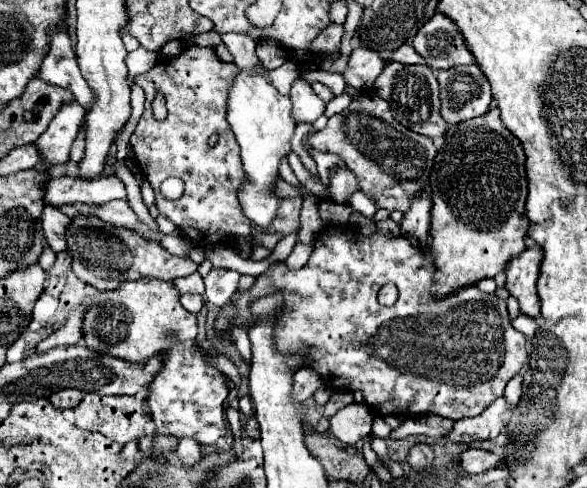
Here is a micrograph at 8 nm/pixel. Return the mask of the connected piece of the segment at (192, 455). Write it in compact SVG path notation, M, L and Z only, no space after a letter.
M182 437L178 441L178 449L176 449L178 457L182 463L186 463L188 467L200 461L200 443L192 437Z

